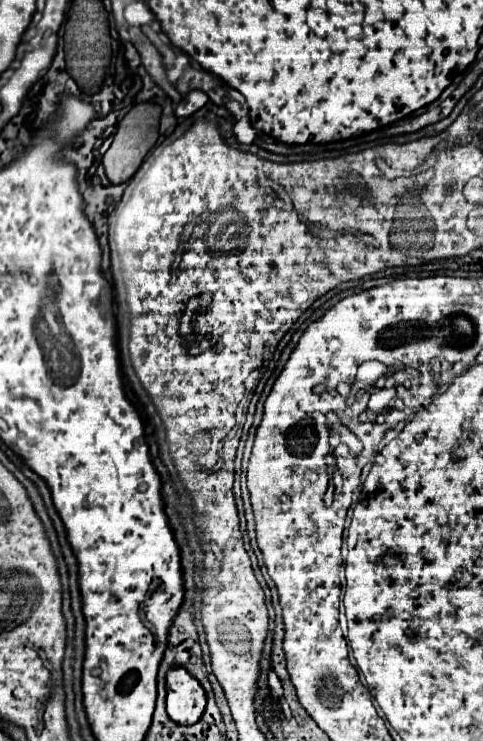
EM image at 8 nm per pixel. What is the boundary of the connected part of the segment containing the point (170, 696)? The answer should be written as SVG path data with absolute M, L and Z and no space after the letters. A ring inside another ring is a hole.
M173 667L165 677L165 685L169 717L179 725L197 723L207 703L199 681L185 667Z

